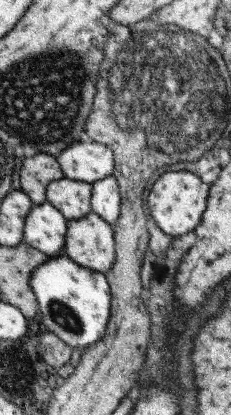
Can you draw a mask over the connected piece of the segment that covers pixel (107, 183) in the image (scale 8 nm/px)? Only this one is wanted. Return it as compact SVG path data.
M111 175L91 184L91 210L113 225L119 218L121 195L117 179Z

